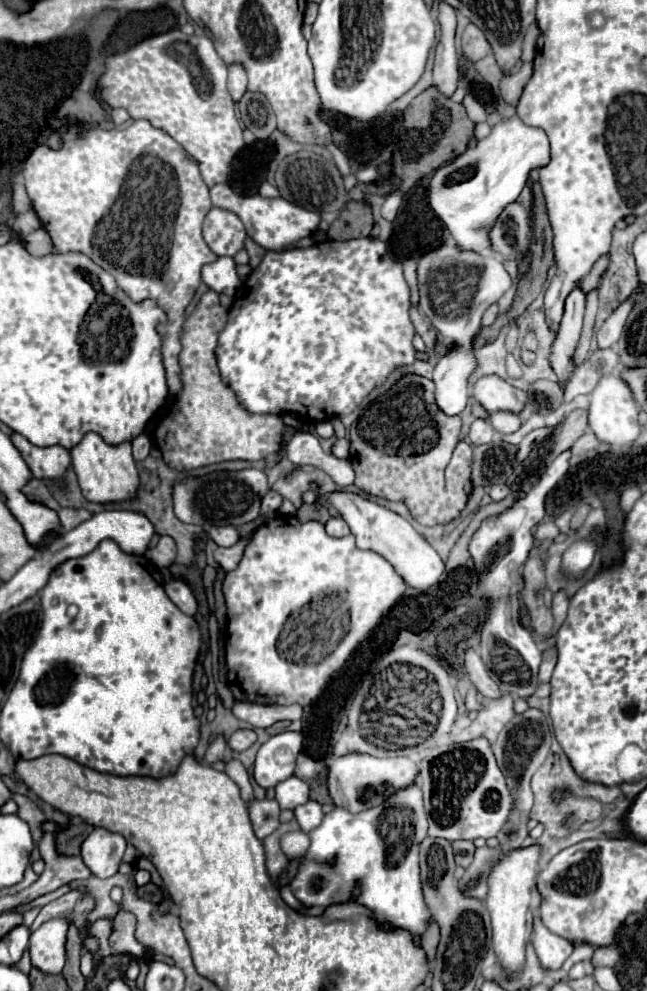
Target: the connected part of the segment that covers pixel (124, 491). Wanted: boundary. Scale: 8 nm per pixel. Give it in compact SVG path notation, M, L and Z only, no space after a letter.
M89 432L73 450L71 450L71 458L73 458L73 468L77 472L77 480L79 486L83 490L83 496L89 502L97 502L97 504L117 504L117 502L125 502L137 496L139 492L139 472L135 466L135 460L131 456L131 444L123 442L119 446L109 446L103 442L101 436Z

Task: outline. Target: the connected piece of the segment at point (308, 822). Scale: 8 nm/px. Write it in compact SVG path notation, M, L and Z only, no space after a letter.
M309 800L307 804L303 806L297 806L295 808L295 818L301 826L303 832L311 832L315 826L319 826L319 822L323 820L323 810L321 810L321 804Z

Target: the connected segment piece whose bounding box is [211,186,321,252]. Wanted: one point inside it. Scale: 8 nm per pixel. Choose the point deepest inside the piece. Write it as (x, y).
(274, 223)

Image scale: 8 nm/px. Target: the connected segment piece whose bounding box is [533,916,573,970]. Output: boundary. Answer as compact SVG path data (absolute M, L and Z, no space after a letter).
M539 916L535 918L535 924L533 924L533 948L535 948L535 954L539 956L543 968L551 968L551 970L561 968L561 964L573 952L573 944L561 936L553 934L551 930L547 930L547 926L543 926Z

